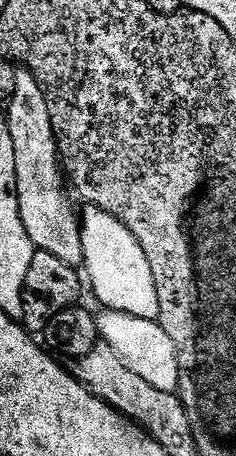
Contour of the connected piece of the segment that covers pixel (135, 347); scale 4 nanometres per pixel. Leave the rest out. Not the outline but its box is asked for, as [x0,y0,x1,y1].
[98,310,180,393]

